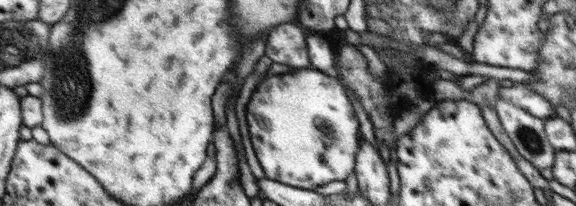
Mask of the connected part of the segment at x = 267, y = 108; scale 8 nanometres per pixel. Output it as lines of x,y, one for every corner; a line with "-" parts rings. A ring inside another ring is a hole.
314,67
300,69
296,73
274,75
258,85
246,106
246,117
251,142
265,177
306,190
348,179
348,175
355,171
361,133
347,90
339,79

